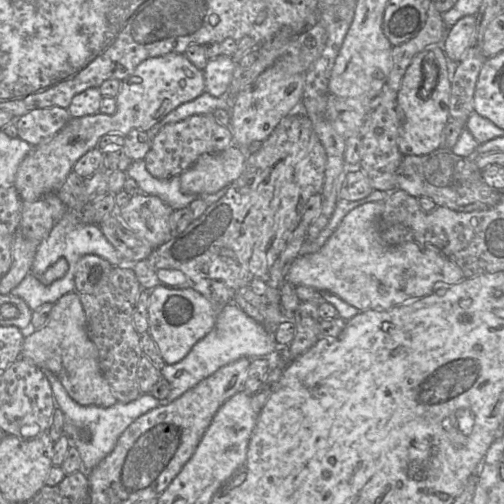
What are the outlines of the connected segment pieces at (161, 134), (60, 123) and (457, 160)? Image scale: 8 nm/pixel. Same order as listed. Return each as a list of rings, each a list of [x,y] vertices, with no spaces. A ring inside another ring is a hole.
[[[213,114],[193,115],[164,126],[152,139],[151,148],[144,161],[146,169],[153,177],[168,180],[180,176],[203,155],[219,153],[232,144],[230,128],[217,124]]]
[[[53,106],[34,109],[14,119],[17,137],[32,147],[37,146],[59,132],[70,118],[67,108]]]
[[[439,148],[426,155],[404,156],[396,171],[397,189],[417,199],[430,198],[437,206],[454,211],[483,211],[499,203],[502,191],[487,185],[481,173],[472,157],[461,157],[451,149]]]

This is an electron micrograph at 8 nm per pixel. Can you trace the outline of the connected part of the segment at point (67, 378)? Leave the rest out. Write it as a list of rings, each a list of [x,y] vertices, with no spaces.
[[[79,293],[63,295],[54,303],[46,325],[25,337],[21,356],[40,369],[54,373],[69,396],[79,405],[111,407],[117,400],[102,375],[98,364],[98,351],[89,339],[86,318]]]

